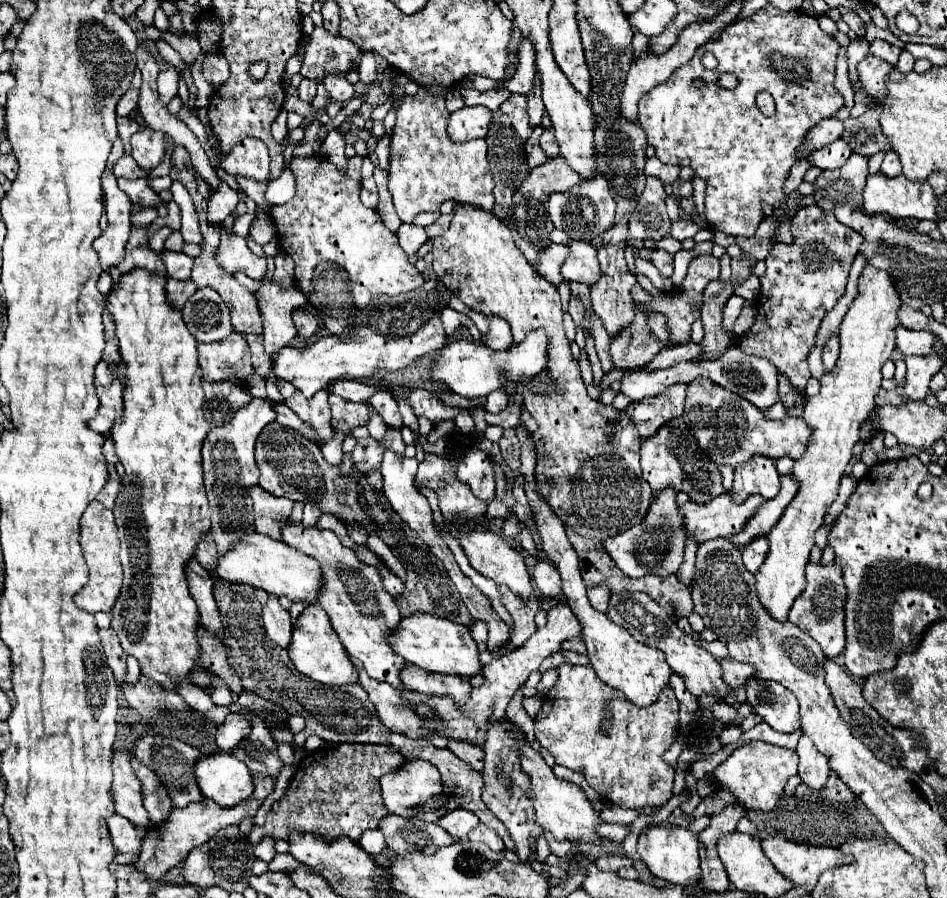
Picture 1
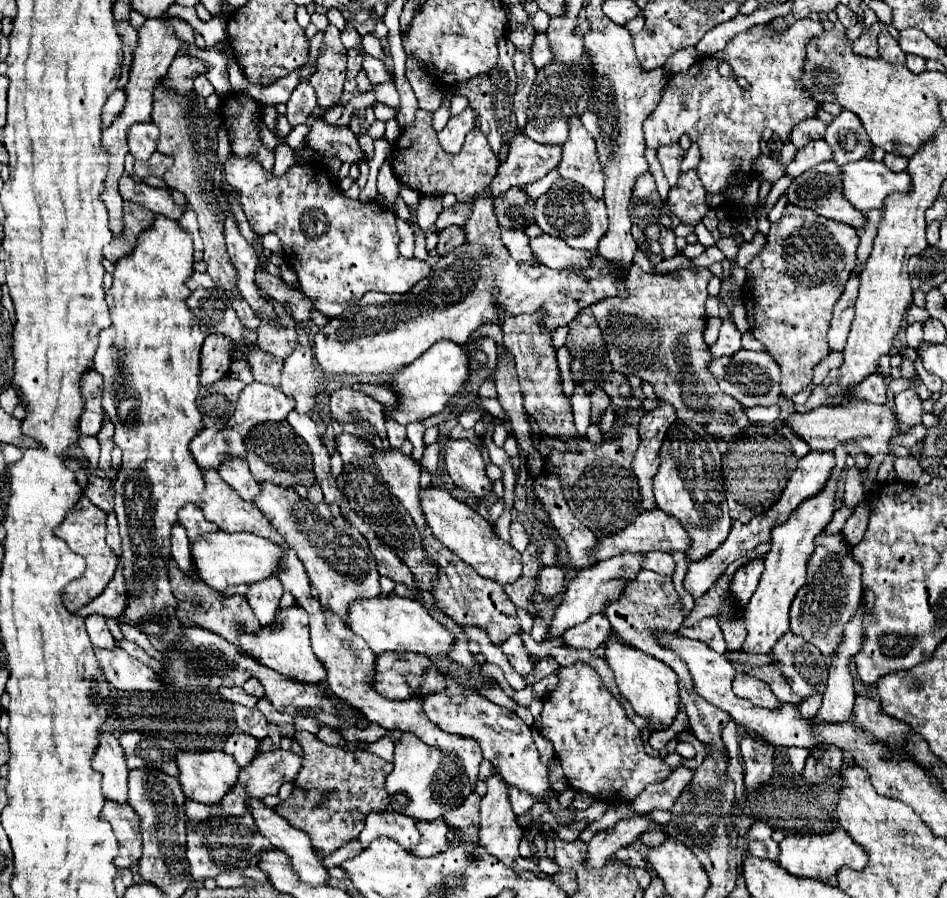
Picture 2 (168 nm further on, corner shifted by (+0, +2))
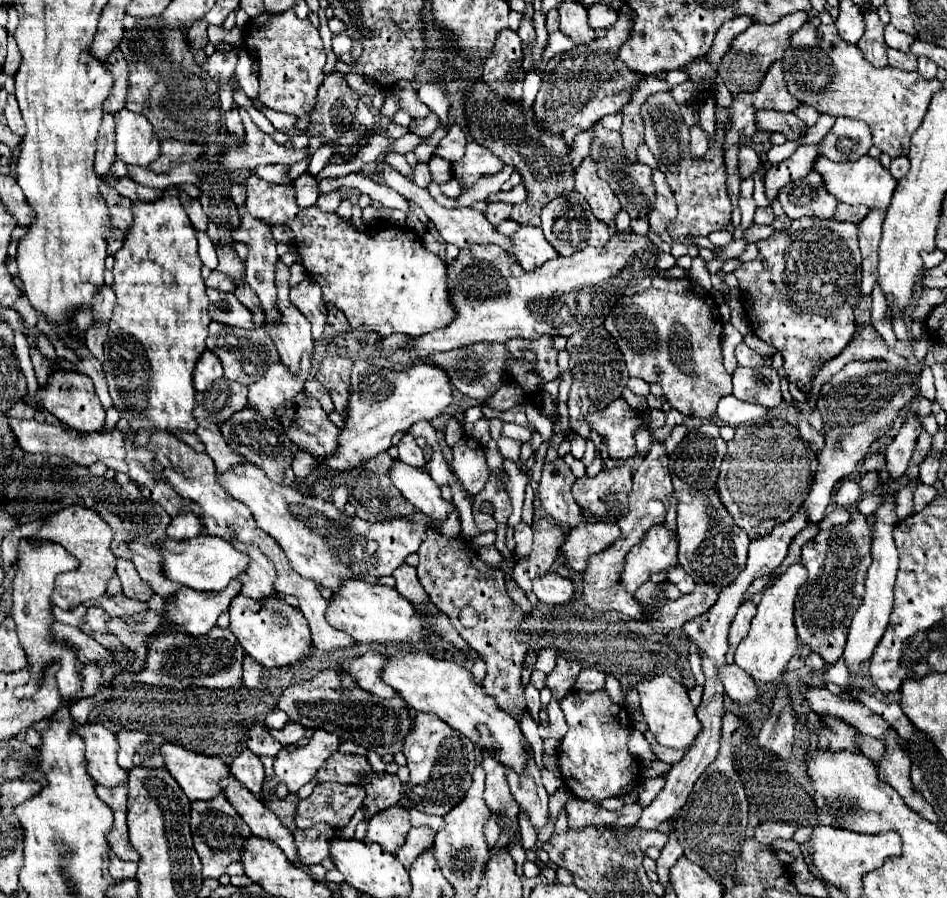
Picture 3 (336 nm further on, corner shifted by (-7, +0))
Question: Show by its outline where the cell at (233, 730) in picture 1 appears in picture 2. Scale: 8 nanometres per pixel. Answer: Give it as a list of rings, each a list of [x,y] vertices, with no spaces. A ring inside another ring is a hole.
[[[236,730],[236,732],[228,734],[228,738],[224,742],[224,752],[232,754],[236,758],[236,762],[238,762],[238,766],[244,768],[256,756],[256,742],[258,740],[254,736]]]

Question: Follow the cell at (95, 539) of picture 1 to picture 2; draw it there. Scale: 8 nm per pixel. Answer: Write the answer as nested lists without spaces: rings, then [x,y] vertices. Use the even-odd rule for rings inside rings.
[[[82,496],[80,504],[76,504],[76,508],[66,516],[66,522],[62,522],[58,526],[56,536],[60,536],[70,546],[72,552],[80,554],[86,560],[84,576],[64,588],[64,606],[70,612],[76,612],[84,604],[88,604],[90,600],[94,600],[96,596],[100,596],[104,592],[104,588],[108,586],[108,582],[112,580],[112,576],[118,568],[118,556],[106,544],[106,512],[100,510],[98,506],[94,506],[86,496]]]

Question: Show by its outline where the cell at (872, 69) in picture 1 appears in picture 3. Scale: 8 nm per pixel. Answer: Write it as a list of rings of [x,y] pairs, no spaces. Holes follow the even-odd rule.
[[[873,6],[863,12],[863,18],[865,18],[865,34],[861,36],[857,46],[875,68],[883,68],[887,66],[887,44],[883,40],[885,24],[879,20],[877,8]]]

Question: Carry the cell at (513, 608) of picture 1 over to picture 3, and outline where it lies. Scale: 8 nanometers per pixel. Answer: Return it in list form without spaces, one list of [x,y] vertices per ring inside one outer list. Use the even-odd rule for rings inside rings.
[[[541,518],[533,524],[531,554],[527,558],[517,560],[513,568],[515,582],[523,592],[531,592],[531,582],[535,576],[549,572],[549,568],[557,560],[557,550],[563,542],[565,542],[565,534],[555,522]]]

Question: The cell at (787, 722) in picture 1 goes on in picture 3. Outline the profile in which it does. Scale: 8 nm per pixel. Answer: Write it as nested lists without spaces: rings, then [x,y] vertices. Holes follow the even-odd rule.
[[[727,664],[719,668],[719,680],[725,686],[725,694],[733,700],[733,702],[755,702],[761,698],[761,692],[757,688],[755,682],[751,682],[751,678],[747,678],[747,674],[735,666],[735,664]]]

